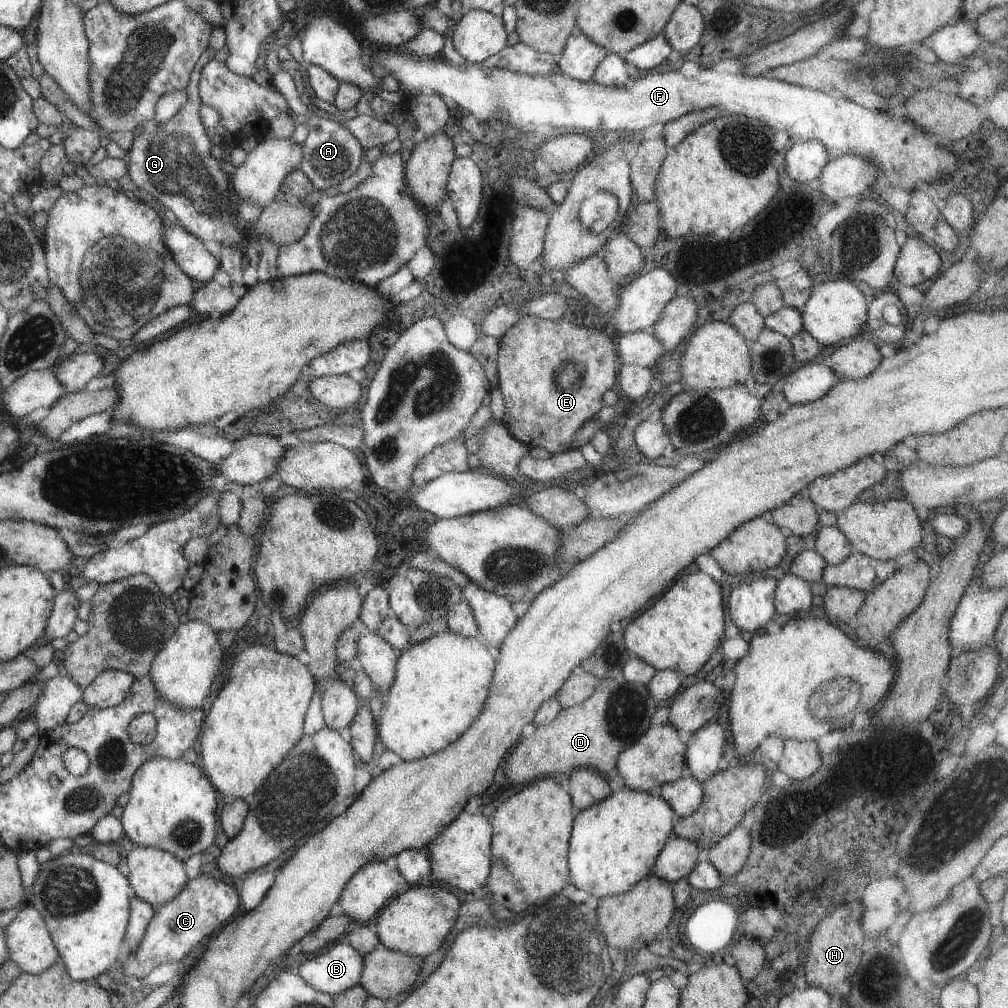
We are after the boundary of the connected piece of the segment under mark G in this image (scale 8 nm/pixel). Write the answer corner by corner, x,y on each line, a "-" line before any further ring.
205,47
189,73
185,90
186,101
179,110
159,124
148,124
143,132
133,137
126,151
126,172
136,188
146,190
167,210
169,219
202,242
213,240
221,245
245,244
239,222
234,217
233,202
229,193
229,176
221,171
219,161
210,155
213,145
200,123
198,78
203,65
211,59
215,50

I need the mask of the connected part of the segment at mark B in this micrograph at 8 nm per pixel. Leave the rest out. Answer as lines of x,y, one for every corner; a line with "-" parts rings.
335,941
313,958
299,958
297,976
315,990
334,997
355,986
363,968
362,956
351,946

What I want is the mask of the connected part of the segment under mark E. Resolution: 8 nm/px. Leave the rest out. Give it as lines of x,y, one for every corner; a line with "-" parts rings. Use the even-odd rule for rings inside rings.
523,315
499,338
496,356
496,388
501,392
505,405
502,422
509,434
527,448
541,447
550,455
569,449
577,429
601,408
603,392
615,389
621,362
613,340
598,322
592,328
586,328
571,324
563,318
551,320

